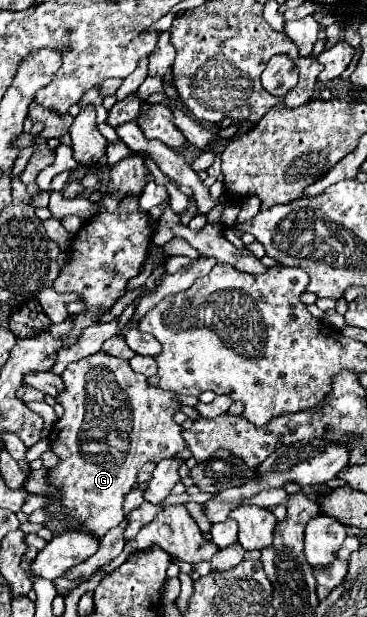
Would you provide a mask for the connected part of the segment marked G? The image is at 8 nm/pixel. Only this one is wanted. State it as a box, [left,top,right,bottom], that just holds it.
[46,351,188,537]

